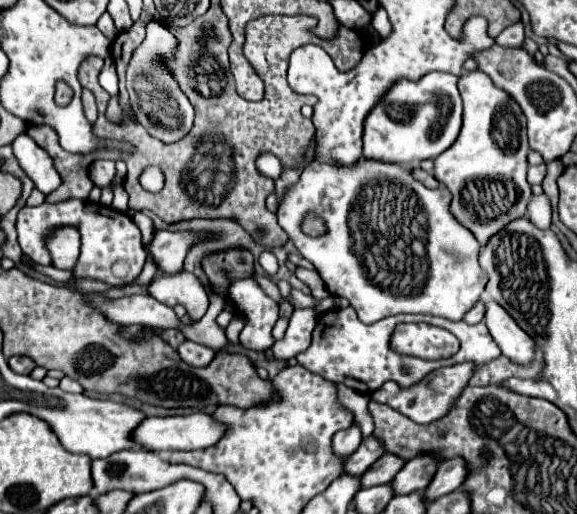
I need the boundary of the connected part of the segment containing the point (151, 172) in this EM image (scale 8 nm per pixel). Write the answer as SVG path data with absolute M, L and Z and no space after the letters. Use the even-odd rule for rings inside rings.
M148 167L144 169L146 173L140 175L140 183L148 189L148 191L160 191L162 185L164 185L164 177L162 177L162 171L158 167Z

